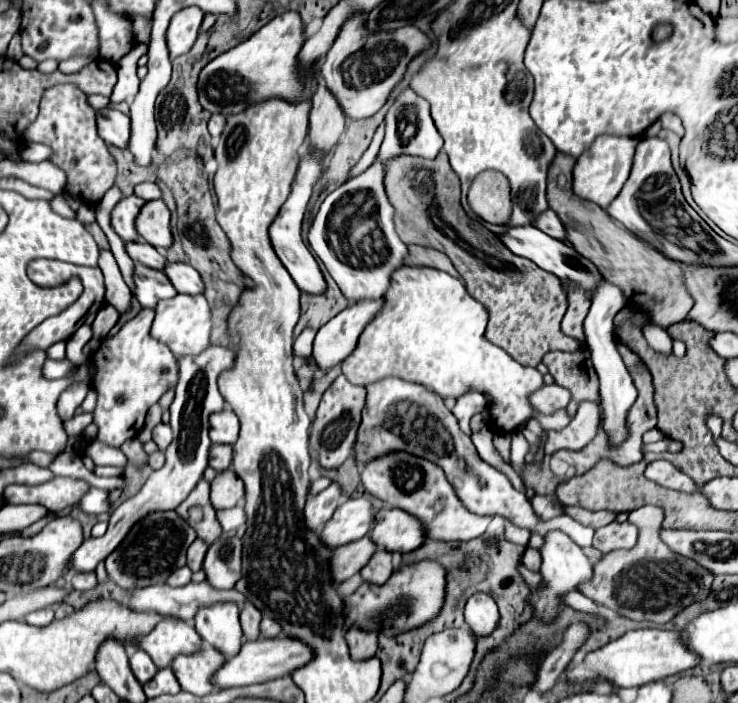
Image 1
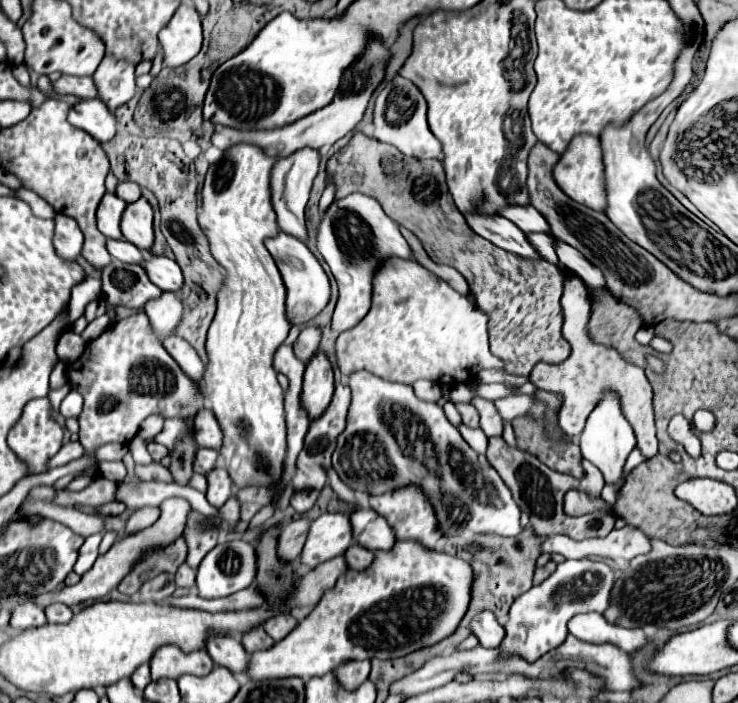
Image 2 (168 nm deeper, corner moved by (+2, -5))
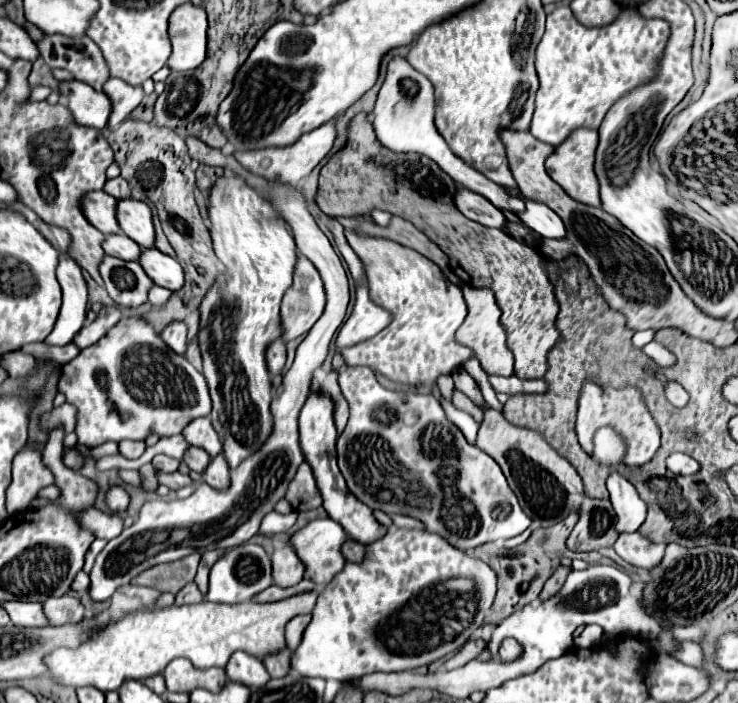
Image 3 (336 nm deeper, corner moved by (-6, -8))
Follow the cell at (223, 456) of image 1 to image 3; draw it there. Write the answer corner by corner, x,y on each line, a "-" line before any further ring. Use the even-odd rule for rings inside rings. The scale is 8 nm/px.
187,448
187,452
183,454
183,462
189,466
189,470
193,470
193,472
203,472
205,470
205,466
209,464
209,460
211,460
211,456
205,452
205,450
201,450
201,448

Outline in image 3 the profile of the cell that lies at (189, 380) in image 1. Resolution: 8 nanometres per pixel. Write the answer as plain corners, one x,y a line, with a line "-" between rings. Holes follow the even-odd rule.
179,320
169,322
169,324
163,328
163,332
161,332
163,342
165,342
171,350
175,350
177,354
185,354
185,348
187,348
185,336
187,336
187,328
185,328
185,324
179,322

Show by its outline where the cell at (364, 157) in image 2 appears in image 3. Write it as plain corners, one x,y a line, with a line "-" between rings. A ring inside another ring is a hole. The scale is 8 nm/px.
357,114
349,122
349,138
347,144
329,158
329,162
319,172
319,190
315,196
317,206
329,214
329,216
353,216
363,214
373,208
381,208
385,212
391,212
393,216
401,216
403,220
409,220
417,230
421,230
431,242
435,242
449,258
451,258
451,270
469,286
481,286
491,288
495,292
497,304
501,308
501,324
507,332
507,348
515,356
515,376
523,380
541,378
543,372
547,372
547,352
553,344
557,344
559,330
555,326
555,318
559,314
559,304
553,292
553,286
549,284
545,276
545,268
541,264
541,256
537,250
529,248
527,244
515,240
513,236
505,234
497,228
485,228
469,218
465,218
457,206
453,204
453,196
457,186
455,182
441,172
441,168
421,154
401,154
385,148
375,138
373,126
367,120
367,114

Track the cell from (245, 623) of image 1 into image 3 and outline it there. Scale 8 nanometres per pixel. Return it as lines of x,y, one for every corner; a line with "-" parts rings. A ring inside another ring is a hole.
287,648
281,650
279,654
263,658
263,664
265,664
267,672
271,674
271,678
283,678
283,676
287,676
289,670
291,670
289,662
291,662
291,652

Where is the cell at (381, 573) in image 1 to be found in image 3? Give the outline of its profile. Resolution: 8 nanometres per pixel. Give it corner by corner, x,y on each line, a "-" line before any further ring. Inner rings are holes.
345,540
341,546
341,554
347,562
361,562
365,556
365,546
355,540

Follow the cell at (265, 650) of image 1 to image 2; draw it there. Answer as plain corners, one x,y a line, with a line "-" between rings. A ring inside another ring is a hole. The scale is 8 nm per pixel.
397,541
393,553
375,553
375,557
377,561
373,561
365,573
353,573
349,569
341,575
337,585
325,593
323,601
283,641
251,653
245,675
253,681
285,677
301,677
307,681
309,677
335,671
337,665
347,659
403,657
405,653
411,653
411,649
433,645
457,629
469,605
469,585
473,579
467,561
421,549
419,545
413,545
413,541

